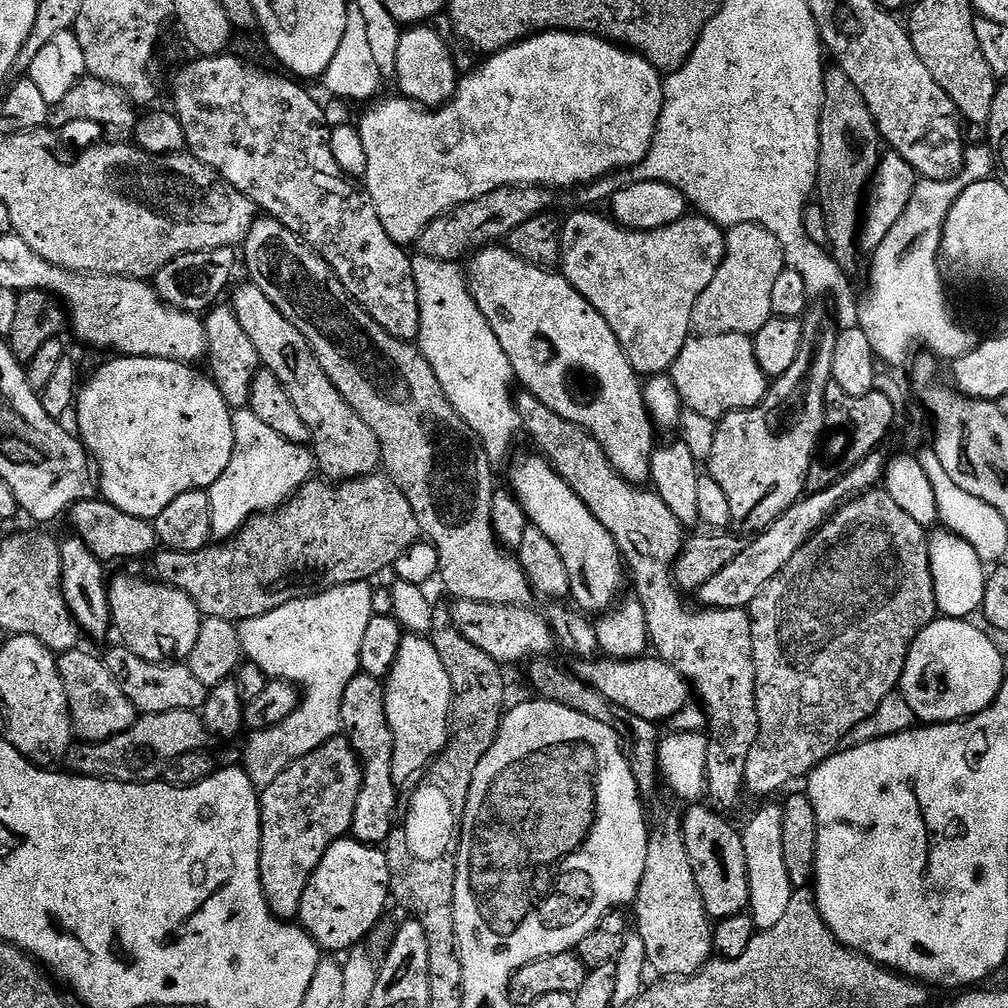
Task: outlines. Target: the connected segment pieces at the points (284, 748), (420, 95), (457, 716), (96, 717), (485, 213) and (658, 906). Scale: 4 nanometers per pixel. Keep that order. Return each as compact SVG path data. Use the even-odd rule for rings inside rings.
M371 583L347 584L318 592L315 596L304 596L301 600L291 600L278 606L265 616L239 621L240 641L245 657L251 663L262 666L269 680L284 680L296 685L302 693L302 703L290 718L286 718L278 726L265 728L263 732L249 735L244 744L244 761L242 767L250 782L257 790L262 790L282 774L298 758L306 758L318 746L328 740L337 739L342 732L342 698L346 694L346 686L360 672L360 655L362 654L362 638L366 635L366 626L370 626L372 617Z
M408 26L401 31L394 83L400 87L399 95L403 99L413 100L423 108L441 108L454 98L458 83L456 64L447 42L432 26Z
M447 607L436 608L430 639L434 650L438 650L442 666L446 666L446 674L450 674L452 683L452 723L448 745L430 765L430 773L432 772L430 782L443 791L452 806L463 811L469 800L470 787L473 785L474 773L478 770L478 762L482 762L486 750L494 746L500 733L500 724L504 720L505 669L497 660L490 658L486 650L478 650L474 642L462 638Z
M78 647L70 652L59 653L56 665L62 678L62 686L66 686L75 739L86 744L101 744L130 730L130 726L134 726L138 719L138 713L130 698L122 694L122 686L114 682L114 674L110 674L103 659L92 652L84 651L83 647Z
M515 184L512 188L490 190L482 198L474 198L465 204L459 204L448 212L443 212L426 230L422 230L418 241L418 252L442 262L460 262L489 247L493 242L507 241L508 235L522 222L530 218L545 215L552 204L553 189L543 186L525 186ZM420 248L420 249L419 249ZM464 256L464 257L463 257Z
M679 815L666 817L657 828L655 825L651 829L646 850L646 870L638 886L638 894L634 901L635 908L634 930L642 938L645 958L652 972L653 970L661 972L661 977L664 978L683 978L702 971L705 964L713 959L714 924L706 914L706 906L702 902L698 882L694 882L694 870L690 870L690 854L686 854L684 829Z

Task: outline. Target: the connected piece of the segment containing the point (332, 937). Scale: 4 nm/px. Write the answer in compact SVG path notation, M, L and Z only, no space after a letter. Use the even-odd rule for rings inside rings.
M351 838L336 840L326 850L322 862L318 862L318 870L314 870L306 886L306 894L302 894L299 927L325 953L347 953L363 945L363 940L372 931L372 934L377 931L379 920L384 916L384 907L390 904L389 882L390 871L383 847L363 844Z

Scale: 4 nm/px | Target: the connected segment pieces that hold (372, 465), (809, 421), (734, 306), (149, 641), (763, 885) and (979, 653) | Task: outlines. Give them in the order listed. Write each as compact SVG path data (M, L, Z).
M251 282L231 293L230 306L236 311L238 322L242 322L242 330L250 334L250 342L254 342L254 350L258 350L258 358L261 365L274 378L278 378L280 385L290 394L290 402L302 414L302 422L306 422L310 437L310 451L325 477L332 482L356 480L360 476L371 476L381 467L380 443L374 435L374 430L358 418L358 414L338 394L334 382L326 378L326 370L318 362L314 350L298 334L298 330L284 317L258 290L258 286Z
M812 302L809 303L808 311L802 317L802 346L798 346L798 358L794 358L794 362L790 365L790 370L786 370L786 374L775 377L771 381L766 398L758 406L748 408L745 412L731 412L729 416L724 417L716 425L716 433L714 434L714 450L710 450L710 458L706 462L706 472L714 478L714 482L718 482L718 486L722 486L722 490L726 490L726 494L730 498L730 514L732 515L731 527L737 533L752 532L748 534L759 534L769 528L782 514L786 514L786 510L790 510L796 505L797 500L805 495L806 485L808 483L808 471L812 468L812 461L818 452L818 445L821 443L824 431L824 410L826 407L826 386L832 383L832 367L834 366L834 342L838 335L836 326L835 311L827 303Z
M739 224L727 229L724 237L726 250L718 274L714 274L710 286L702 290L702 298L694 302L692 331L701 336L714 334L742 334L752 336L772 319L772 297L774 281L782 274L784 255L782 246L770 230L757 224Z
M120 576L108 586L108 601L112 611L115 631L120 631L123 647L138 658L155 664L187 661L194 642L198 642L198 630L202 613L200 607L182 590L161 584L155 579L135 580L132 576Z
M768 802L765 808L760 808L752 816L748 825L743 825L742 835L746 850L746 870L748 871L748 885L750 898L748 906L755 927L761 932L778 926L778 922L790 907L793 894L790 874L786 874L786 858L782 855L782 818L783 807L779 803Z
M937 618L918 634L910 646L898 689L917 721L925 725L954 724L977 716L995 702L1006 682L1004 656L996 649L993 637L980 628L968 620Z

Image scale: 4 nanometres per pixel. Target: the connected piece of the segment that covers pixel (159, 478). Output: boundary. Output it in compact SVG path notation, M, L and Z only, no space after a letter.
M120 356L112 358L109 364L104 364L92 377L83 381L82 387L76 397L74 417L80 427L79 439L88 451L91 463L98 473L98 492L103 499L108 500L118 510L126 510L126 514L134 514L143 520L156 521L158 514L178 498L178 494L199 492L207 490L218 478L222 478L222 470L230 466L230 454L234 450L234 426L232 425L233 409L228 407L226 398L218 392L218 386L211 375L199 372L199 367L183 364L181 360L163 360L162 358L146 358L145 356Z

